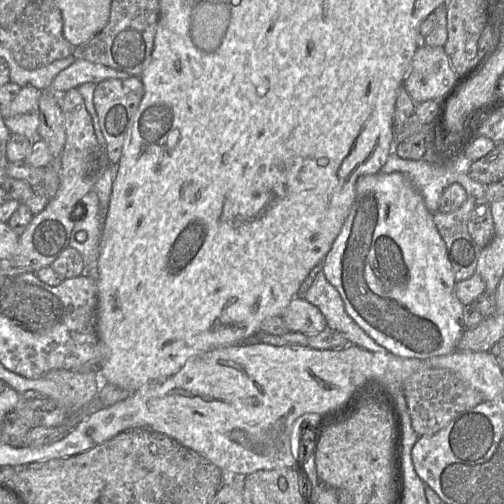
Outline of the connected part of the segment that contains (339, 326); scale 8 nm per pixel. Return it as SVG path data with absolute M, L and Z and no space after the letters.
M321 271L304 299L315 305L324 315L328 328L341 332L353 344L371 352L387 353L388 351L376 343L346 312L344 302Z

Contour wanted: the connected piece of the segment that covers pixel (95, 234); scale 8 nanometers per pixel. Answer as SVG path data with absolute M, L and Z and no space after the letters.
M95 191L86 194L77 204L73 212L74 226L68 247L77 250L84 262L83 276L98 278L98 258L100 254L100 239L102 237L102 222L99 219L99 199Z

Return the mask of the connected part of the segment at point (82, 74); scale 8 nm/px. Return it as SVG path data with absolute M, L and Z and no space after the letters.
M75 60L69 67L56 75L49 91L53 92L53 94L64 94L87 82L98 84L106 79L126 79L129 77L134 76L102 64L95 64L87 60Z

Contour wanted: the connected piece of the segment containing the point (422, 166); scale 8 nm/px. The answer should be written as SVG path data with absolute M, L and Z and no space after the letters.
M395 152L389 153L380 172L390 174L400 172L405 175L420 192L427 209L431 213L439 211L440 198L445 188L453 183L460 184L468 196L476 200L485 199L485 186L472 180L467 173L454 169L453 161L443 161L427 155L420 160L403 159Z

